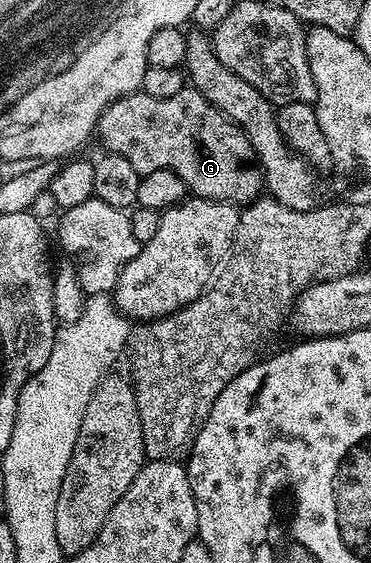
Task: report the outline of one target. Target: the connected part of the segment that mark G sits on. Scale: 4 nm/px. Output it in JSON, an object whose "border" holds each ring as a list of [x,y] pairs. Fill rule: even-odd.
{"border":[[[184,88],[177,91],[173,96],[168,98],[150,98],[145,92],[136,92],[134,94],[126,94],[124,98],[118,98],[111,107],[99,118],[97,127],[97,138],[104,142],[108,151],[123,154],[125,160],[129,160],[129,164],[133,164],[133,168],[140,176],[149,172],[157,172],[158,170],[168,170],[169,172],[177,172],[177,176],[181,176],[181,180],[187,185],[188,191],[192,195],[201,198],[211,198],[215,202],[229,202],[232,204],[246,204],[255,201],[264,193],[265,183],[263,181],[263,168],[257,164],[255,149],[249,144],[249,140],[245,136],[245,132],[241,132],[239,126],[234,126],[227,117],[218,110],[213,104],[209,104],[209,100],[205,100],[205,96],[201,96],[201,92],[197,92],[194,88]]]}

